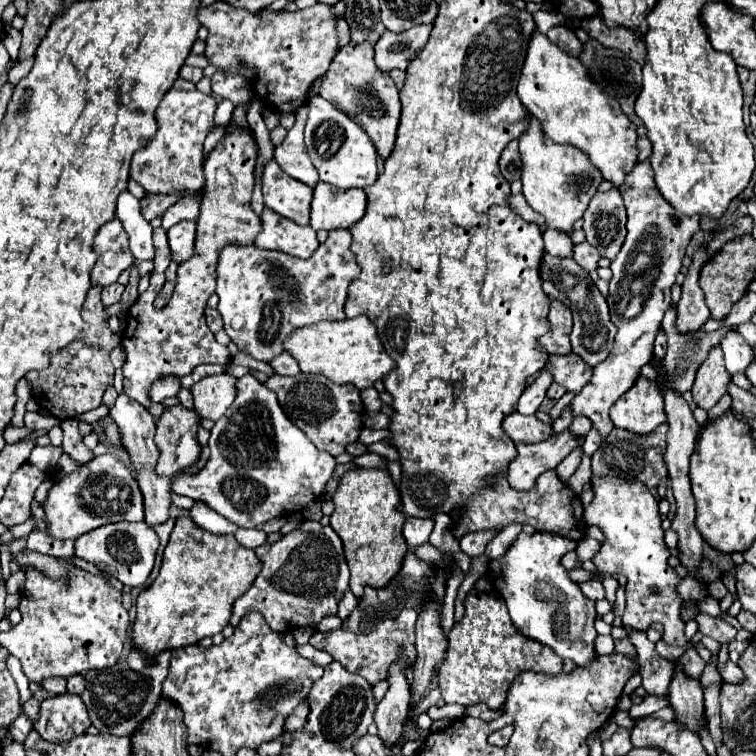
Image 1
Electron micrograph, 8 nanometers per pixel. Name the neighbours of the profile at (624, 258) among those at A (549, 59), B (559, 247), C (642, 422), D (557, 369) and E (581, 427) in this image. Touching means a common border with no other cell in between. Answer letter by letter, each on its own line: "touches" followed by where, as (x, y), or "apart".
A: touches (627, 174)
B: apart
C: touches (617, 400)
D: touches (586, 383)
E: touches (587, 417)

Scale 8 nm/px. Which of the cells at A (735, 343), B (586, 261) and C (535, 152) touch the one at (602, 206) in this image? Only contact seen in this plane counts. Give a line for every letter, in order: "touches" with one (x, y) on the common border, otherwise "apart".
A: apart
B: touches (593, 246)
C: touches (587, 205)

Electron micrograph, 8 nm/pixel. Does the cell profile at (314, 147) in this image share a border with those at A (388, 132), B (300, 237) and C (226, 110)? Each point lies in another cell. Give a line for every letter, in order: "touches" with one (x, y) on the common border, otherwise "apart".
A: touches (352, 120)
B: apart
C: apart

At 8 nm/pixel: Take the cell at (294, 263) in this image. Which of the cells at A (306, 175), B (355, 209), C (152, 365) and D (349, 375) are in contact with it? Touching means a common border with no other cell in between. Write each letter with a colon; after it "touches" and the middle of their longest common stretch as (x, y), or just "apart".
A: apart
B: touches (338, 229)
C: touches (218, 257)
D: touches (308, 325)

